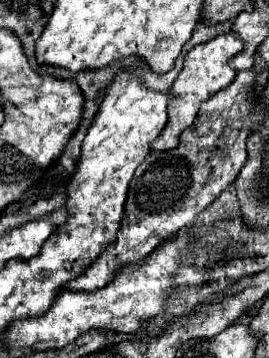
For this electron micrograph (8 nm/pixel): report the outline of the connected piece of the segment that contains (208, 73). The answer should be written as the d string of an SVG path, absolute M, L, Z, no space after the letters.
M233 33L227 35L219 35L207 43L195 45L187 55L185 55L185 65L181 69L181 73L177 75L175 83L171 85L171 105L169 107L169 121L163 129L163 133L151 143L151 149L155 151L167 151L173 149L175 145L179 145L179 135L181 131L185 131L187 127L191 127L199 115L199 105L203 101L207 101L209 97L213 97L217 91L225 89L227 85L231 85L231 81L235 79L235 71L229 67L229 59L233 55L237 55L243 49L243 41L237 39Z

